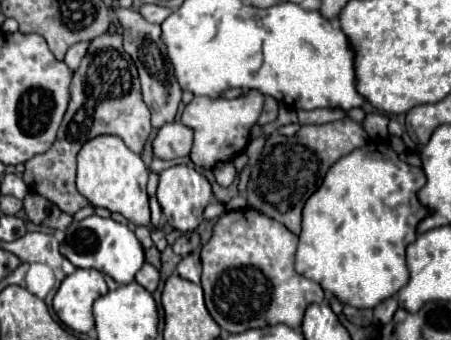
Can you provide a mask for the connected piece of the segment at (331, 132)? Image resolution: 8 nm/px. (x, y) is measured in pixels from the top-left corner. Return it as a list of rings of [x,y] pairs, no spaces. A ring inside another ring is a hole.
[[[353,119],[333,121],[325,125],[303,125],[293,137],[283,137],[279,133],[269,135],[261,159],[257,161],[255,169],[251,169],[251,179],[247,185],[249,207],[283,223],[289,231],[299,235],[303,205],[319,189],[329,167],[343,155],[365,147],[365,143],[367,133]]]

